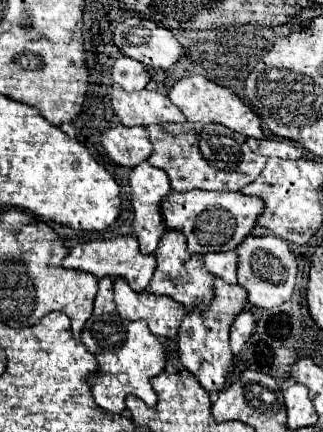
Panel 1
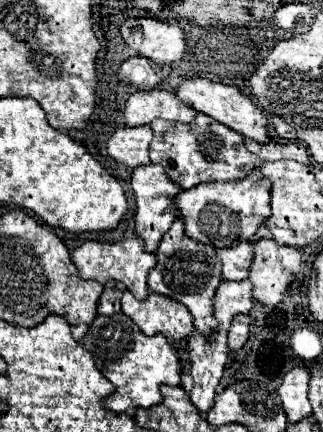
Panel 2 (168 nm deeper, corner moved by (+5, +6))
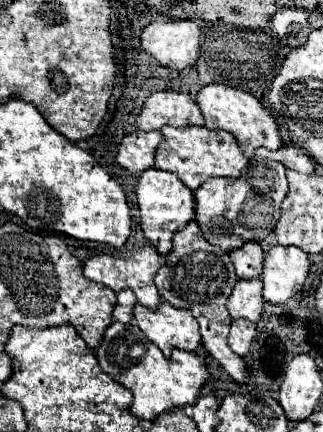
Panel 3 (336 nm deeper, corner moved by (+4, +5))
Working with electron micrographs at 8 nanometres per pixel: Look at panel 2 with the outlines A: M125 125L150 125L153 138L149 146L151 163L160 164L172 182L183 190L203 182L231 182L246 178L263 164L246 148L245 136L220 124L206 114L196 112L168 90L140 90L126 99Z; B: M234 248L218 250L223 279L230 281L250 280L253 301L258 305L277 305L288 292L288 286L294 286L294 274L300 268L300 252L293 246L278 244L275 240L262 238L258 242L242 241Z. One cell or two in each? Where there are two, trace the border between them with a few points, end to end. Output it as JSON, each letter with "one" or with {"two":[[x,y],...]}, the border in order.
{"A":{"two":[[198,114],[187,122],[154,118],[148,124]]},"B":{"two":[[253,243],[250,261],[247,278]]}}

